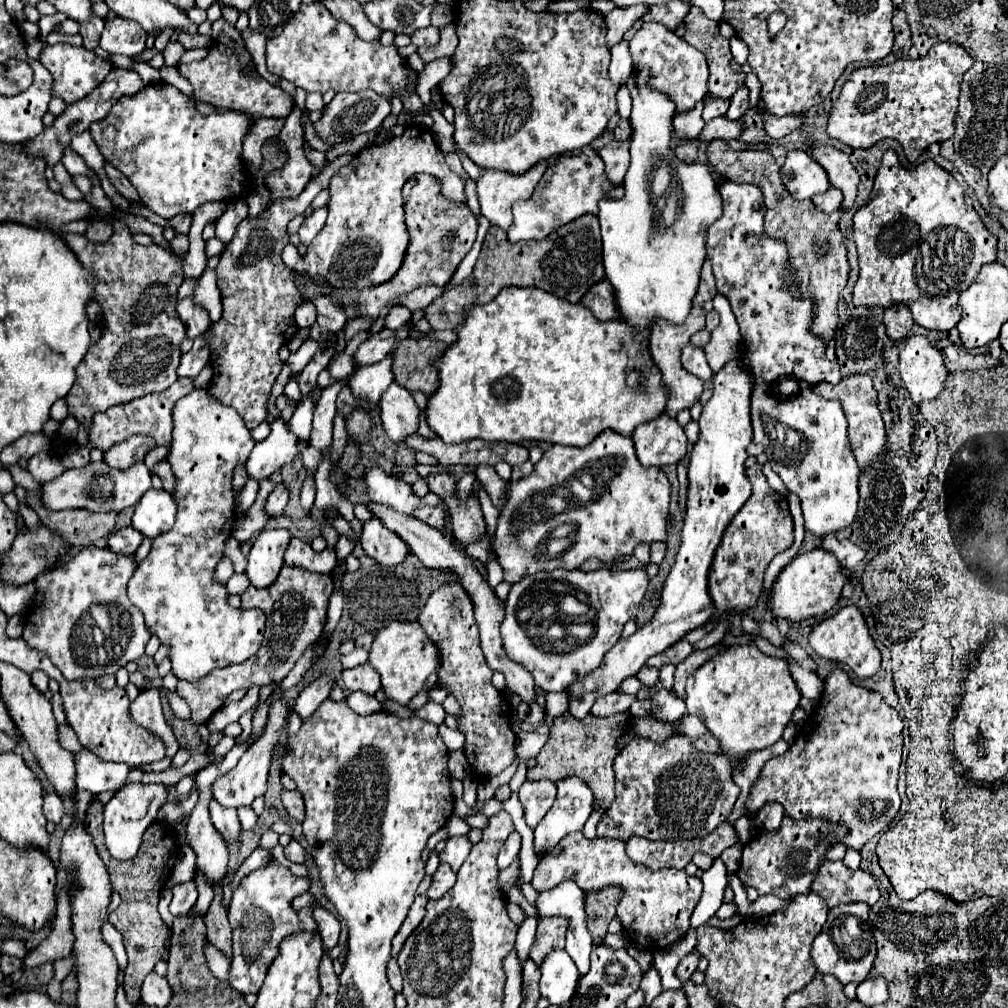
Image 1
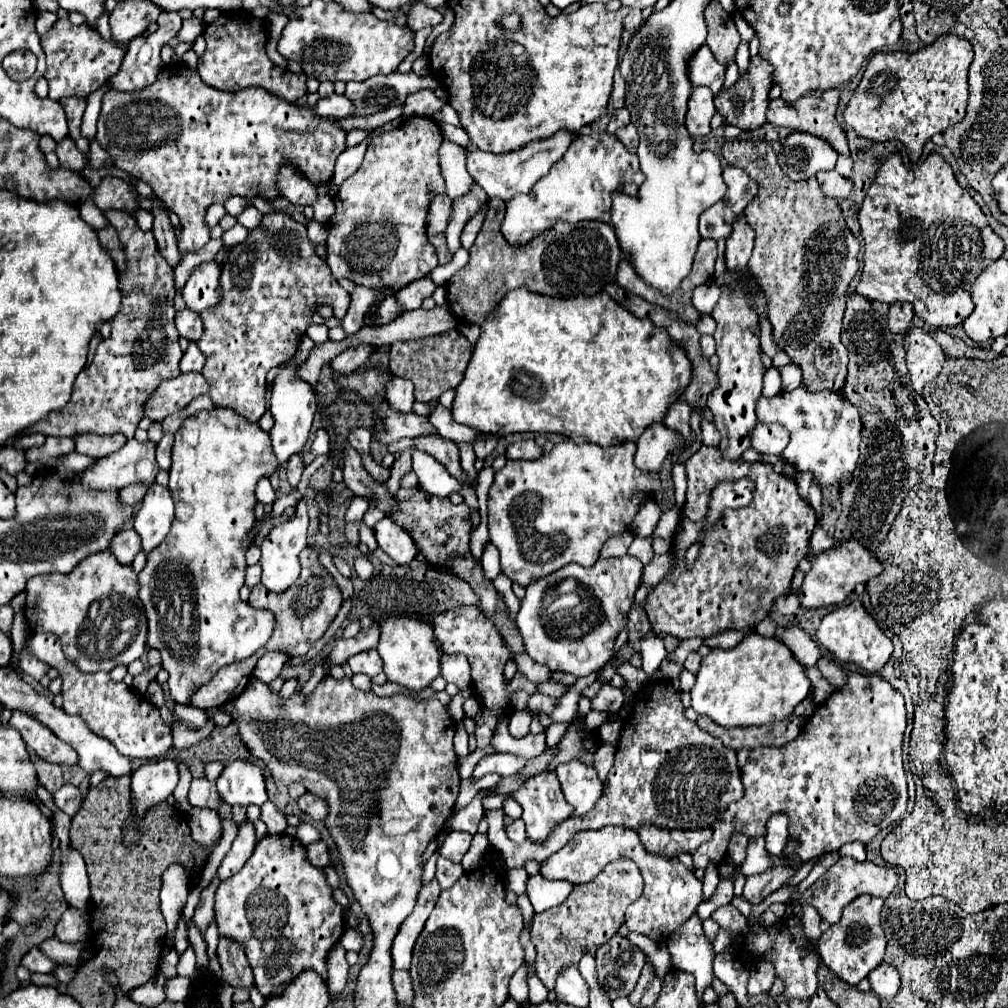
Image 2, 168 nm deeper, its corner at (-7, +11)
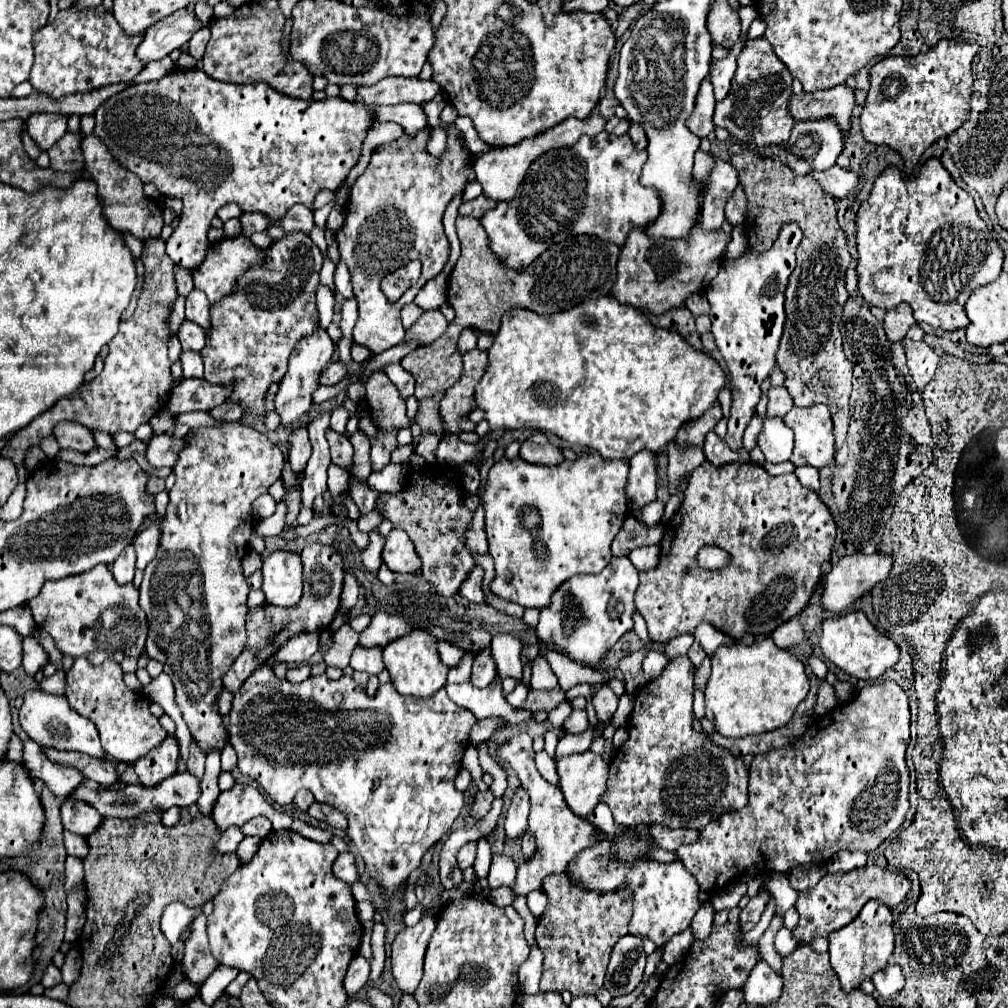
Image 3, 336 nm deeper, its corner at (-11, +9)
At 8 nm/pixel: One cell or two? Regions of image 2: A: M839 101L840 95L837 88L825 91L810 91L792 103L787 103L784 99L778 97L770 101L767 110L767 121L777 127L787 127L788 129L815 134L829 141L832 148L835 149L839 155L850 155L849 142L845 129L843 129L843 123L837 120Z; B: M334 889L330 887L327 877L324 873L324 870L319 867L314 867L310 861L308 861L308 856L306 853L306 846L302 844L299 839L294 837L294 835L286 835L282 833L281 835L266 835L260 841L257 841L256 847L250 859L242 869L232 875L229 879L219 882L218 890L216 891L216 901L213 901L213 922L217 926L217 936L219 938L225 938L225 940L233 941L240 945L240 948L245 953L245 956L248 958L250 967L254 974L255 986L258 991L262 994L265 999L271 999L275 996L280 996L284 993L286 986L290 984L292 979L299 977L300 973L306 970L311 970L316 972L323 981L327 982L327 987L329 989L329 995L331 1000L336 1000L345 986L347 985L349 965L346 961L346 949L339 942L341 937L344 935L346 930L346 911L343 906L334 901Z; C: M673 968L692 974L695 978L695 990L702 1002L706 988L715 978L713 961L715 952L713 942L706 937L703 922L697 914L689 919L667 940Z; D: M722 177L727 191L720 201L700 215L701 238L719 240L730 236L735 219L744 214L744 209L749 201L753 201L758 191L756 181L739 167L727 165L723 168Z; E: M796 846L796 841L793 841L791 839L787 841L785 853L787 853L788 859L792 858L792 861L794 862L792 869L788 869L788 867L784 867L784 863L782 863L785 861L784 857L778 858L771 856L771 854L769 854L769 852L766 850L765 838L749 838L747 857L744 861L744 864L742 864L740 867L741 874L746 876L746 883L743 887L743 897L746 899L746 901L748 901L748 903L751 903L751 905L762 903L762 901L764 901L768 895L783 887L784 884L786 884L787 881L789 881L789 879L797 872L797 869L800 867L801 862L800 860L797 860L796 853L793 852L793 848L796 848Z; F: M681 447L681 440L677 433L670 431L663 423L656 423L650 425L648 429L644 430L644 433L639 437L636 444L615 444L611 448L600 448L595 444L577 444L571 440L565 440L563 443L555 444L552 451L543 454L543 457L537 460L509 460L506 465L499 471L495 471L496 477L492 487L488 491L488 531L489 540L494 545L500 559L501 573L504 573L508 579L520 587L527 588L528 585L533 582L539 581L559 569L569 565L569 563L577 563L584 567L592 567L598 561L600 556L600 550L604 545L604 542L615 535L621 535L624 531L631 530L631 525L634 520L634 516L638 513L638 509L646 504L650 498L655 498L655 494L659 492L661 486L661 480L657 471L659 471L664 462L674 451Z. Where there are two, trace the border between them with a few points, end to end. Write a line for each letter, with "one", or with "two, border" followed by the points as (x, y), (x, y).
A: one
B: two, border (339, 942), (326, 957), (327, 981)
C: one
D: one
E: two, border (771, 856), (772, 865), (770, 868), (764, 872), (751, 873), (746, 876)
F: two, border (636, 444), (633, 462), (646, 472), (656, 472)

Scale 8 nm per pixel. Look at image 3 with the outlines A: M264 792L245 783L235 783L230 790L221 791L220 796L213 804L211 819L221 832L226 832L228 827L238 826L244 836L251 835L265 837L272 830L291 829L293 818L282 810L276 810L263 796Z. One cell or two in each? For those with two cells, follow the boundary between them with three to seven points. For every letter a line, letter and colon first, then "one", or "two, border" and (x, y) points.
A: two, border (240, 827), (250, 818), (261, 814), (271, 823), (273, 829)

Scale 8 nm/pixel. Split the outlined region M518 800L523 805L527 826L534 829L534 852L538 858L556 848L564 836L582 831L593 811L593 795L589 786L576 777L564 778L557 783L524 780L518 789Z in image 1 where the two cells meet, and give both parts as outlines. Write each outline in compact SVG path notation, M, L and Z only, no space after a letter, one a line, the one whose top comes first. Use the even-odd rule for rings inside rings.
M568 777L561 779L557 781L556 787L555 803L534 829L534 852L538 858L552 851L552 848L556 848L564 836L582 831L591 811L593 811L592 792L589 786L580 778Z
M524 780L518 789L518 800L523 805L524 819L529 828L535 829L538 822L555 803L557 787L550 780Z

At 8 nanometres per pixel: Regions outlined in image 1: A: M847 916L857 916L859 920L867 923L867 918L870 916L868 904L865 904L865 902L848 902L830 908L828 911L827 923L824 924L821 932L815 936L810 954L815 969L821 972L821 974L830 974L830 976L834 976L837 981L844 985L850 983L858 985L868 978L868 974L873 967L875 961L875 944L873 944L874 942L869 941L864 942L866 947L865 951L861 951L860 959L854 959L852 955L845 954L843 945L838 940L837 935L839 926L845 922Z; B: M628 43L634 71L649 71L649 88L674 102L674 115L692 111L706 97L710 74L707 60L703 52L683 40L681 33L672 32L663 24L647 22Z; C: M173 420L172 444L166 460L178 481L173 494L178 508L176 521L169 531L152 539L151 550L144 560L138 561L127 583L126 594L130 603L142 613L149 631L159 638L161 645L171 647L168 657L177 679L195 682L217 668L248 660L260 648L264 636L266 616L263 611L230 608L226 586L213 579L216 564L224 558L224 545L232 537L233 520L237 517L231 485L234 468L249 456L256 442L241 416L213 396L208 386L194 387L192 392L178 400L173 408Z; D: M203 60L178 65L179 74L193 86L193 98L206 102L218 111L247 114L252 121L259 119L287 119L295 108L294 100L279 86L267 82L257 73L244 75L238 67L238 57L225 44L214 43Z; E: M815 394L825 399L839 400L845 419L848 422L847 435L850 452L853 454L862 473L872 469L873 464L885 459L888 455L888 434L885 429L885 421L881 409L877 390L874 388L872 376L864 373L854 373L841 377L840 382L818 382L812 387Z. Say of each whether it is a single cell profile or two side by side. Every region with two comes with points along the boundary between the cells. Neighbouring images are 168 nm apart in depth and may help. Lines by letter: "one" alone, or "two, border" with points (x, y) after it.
A: one
B: one
C: one
D: one
E: one

